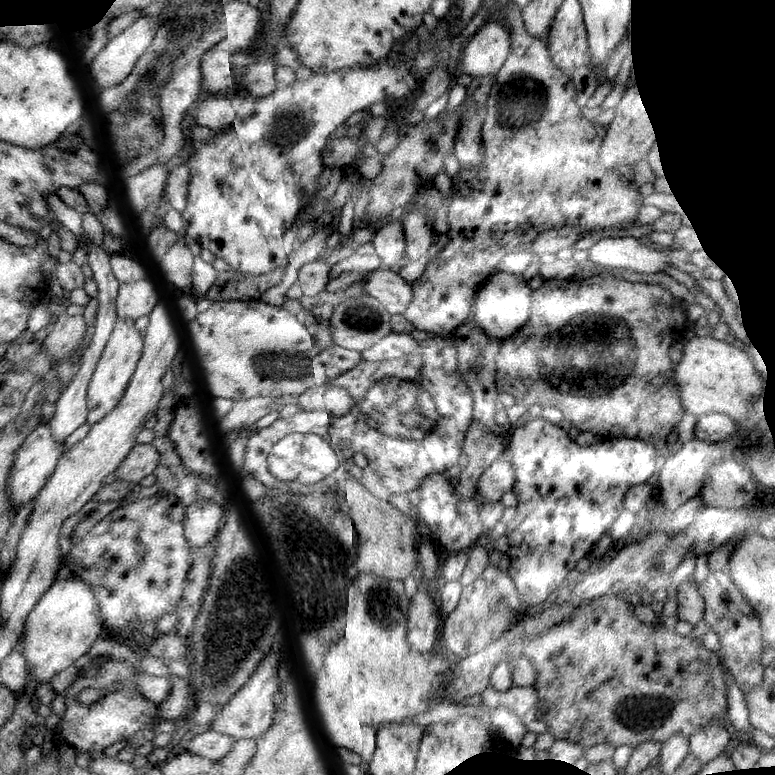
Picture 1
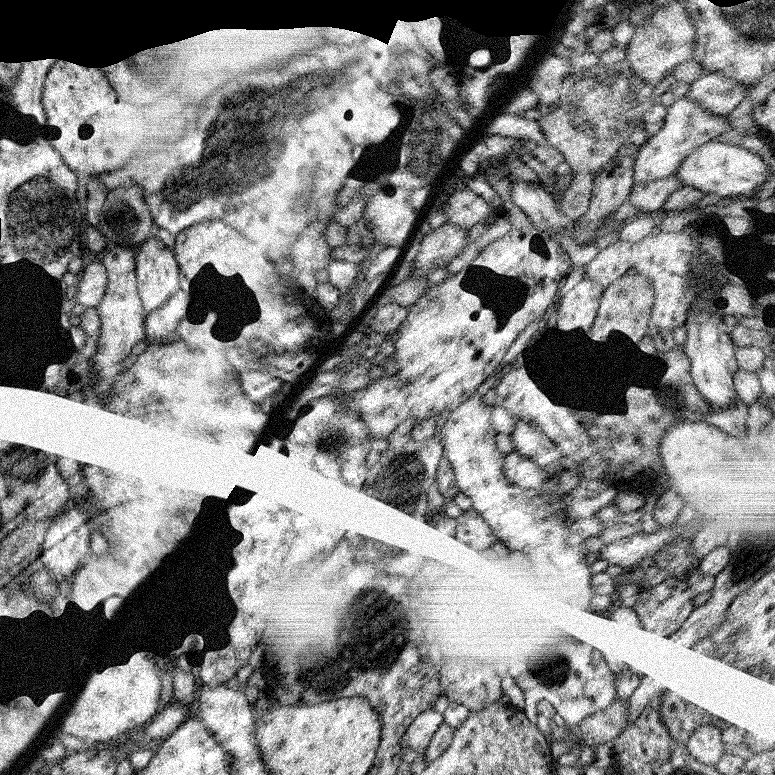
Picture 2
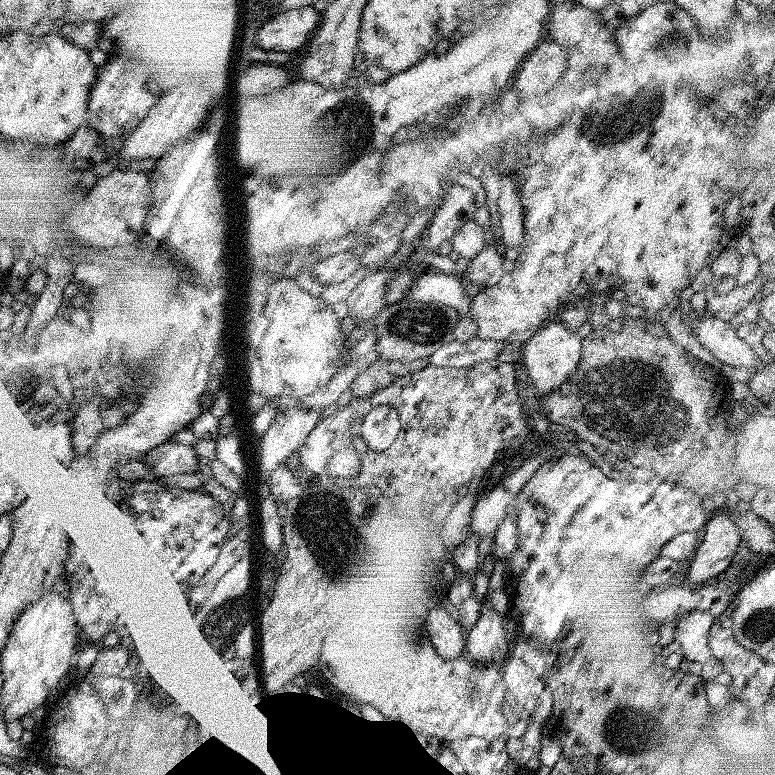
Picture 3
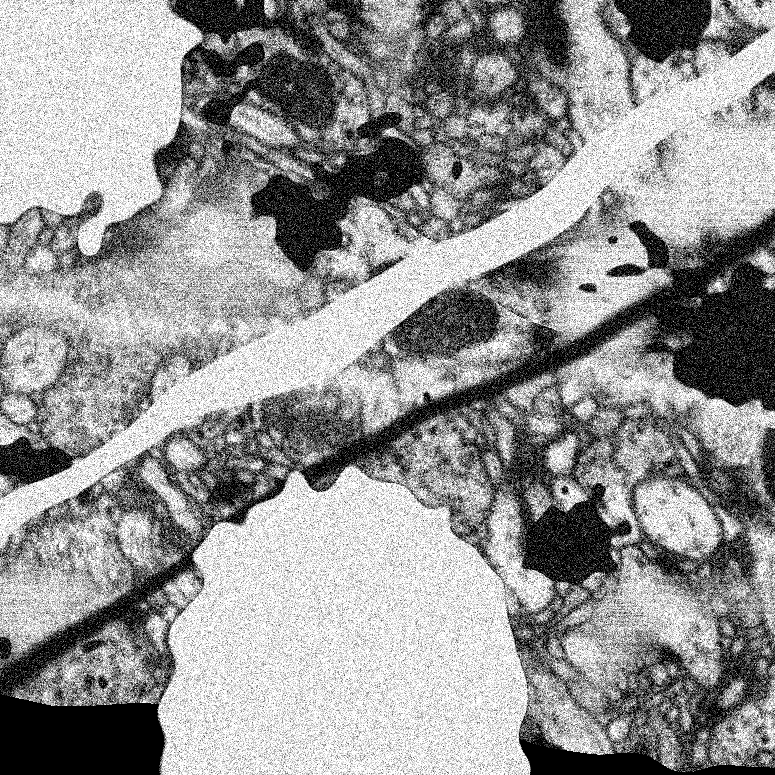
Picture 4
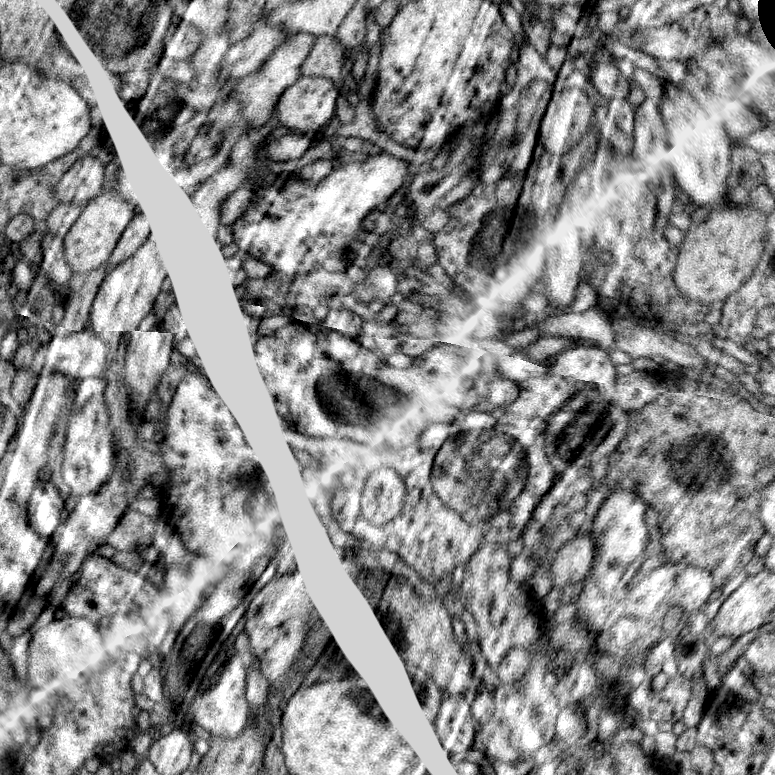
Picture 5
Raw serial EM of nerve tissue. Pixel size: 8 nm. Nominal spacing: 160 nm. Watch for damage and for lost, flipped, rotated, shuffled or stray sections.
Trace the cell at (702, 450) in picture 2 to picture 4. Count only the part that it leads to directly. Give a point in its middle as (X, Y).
(32, 359)

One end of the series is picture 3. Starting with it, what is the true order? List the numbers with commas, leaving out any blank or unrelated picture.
3, 1, 5, 4, 2

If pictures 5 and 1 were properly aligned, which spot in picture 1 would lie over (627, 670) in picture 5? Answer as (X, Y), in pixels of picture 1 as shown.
(597, 542)

